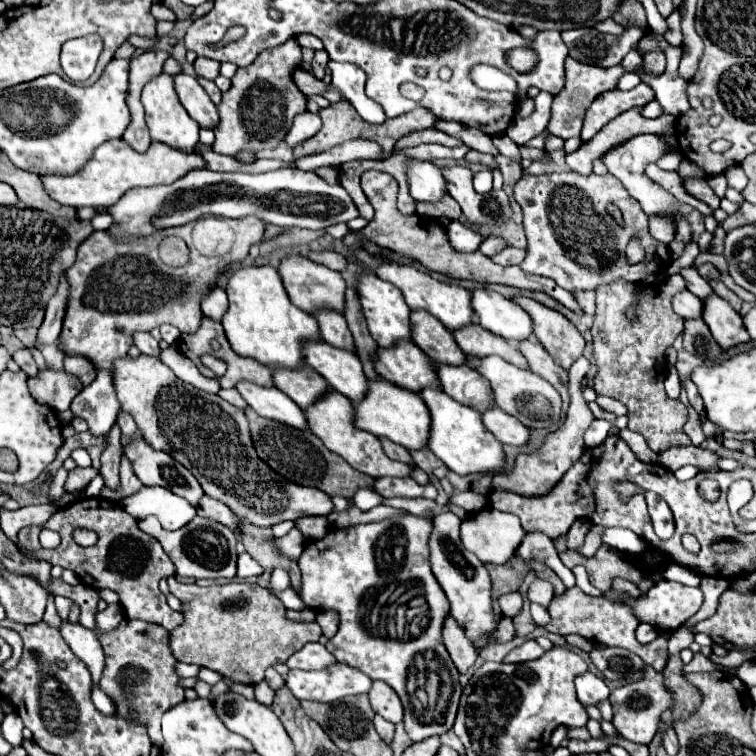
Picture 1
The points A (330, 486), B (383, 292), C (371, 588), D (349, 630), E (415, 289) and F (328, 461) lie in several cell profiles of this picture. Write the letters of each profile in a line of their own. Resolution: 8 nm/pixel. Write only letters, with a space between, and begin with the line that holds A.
A F
B
C D
E

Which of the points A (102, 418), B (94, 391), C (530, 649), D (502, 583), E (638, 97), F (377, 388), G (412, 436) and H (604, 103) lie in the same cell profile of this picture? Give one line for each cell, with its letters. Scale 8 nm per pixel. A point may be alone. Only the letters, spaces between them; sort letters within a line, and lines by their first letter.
A B
C
D
E H
F G

